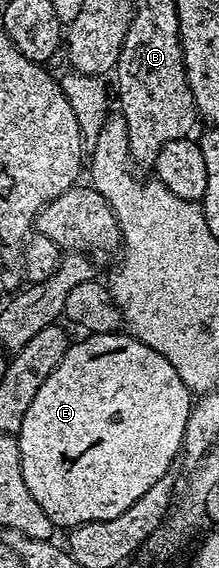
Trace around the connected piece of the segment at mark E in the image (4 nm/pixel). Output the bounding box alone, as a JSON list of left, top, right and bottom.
[17,333,192,528]

